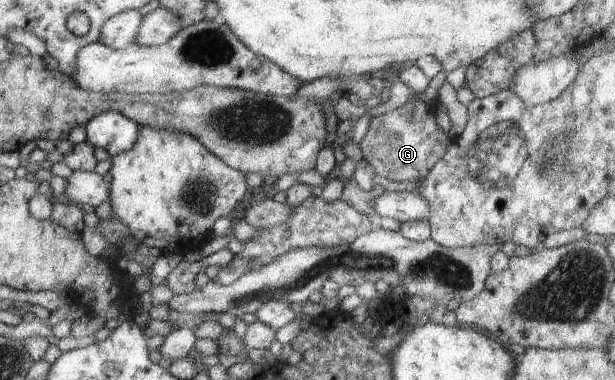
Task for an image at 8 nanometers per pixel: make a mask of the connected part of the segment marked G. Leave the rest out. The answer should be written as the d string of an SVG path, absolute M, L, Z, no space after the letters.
M423 100L409 101L391 113L372 117L365 137L359 143L363 160L373 167L374 173L394 182L424 179L443 158L451 138L437 126L435 113Z

